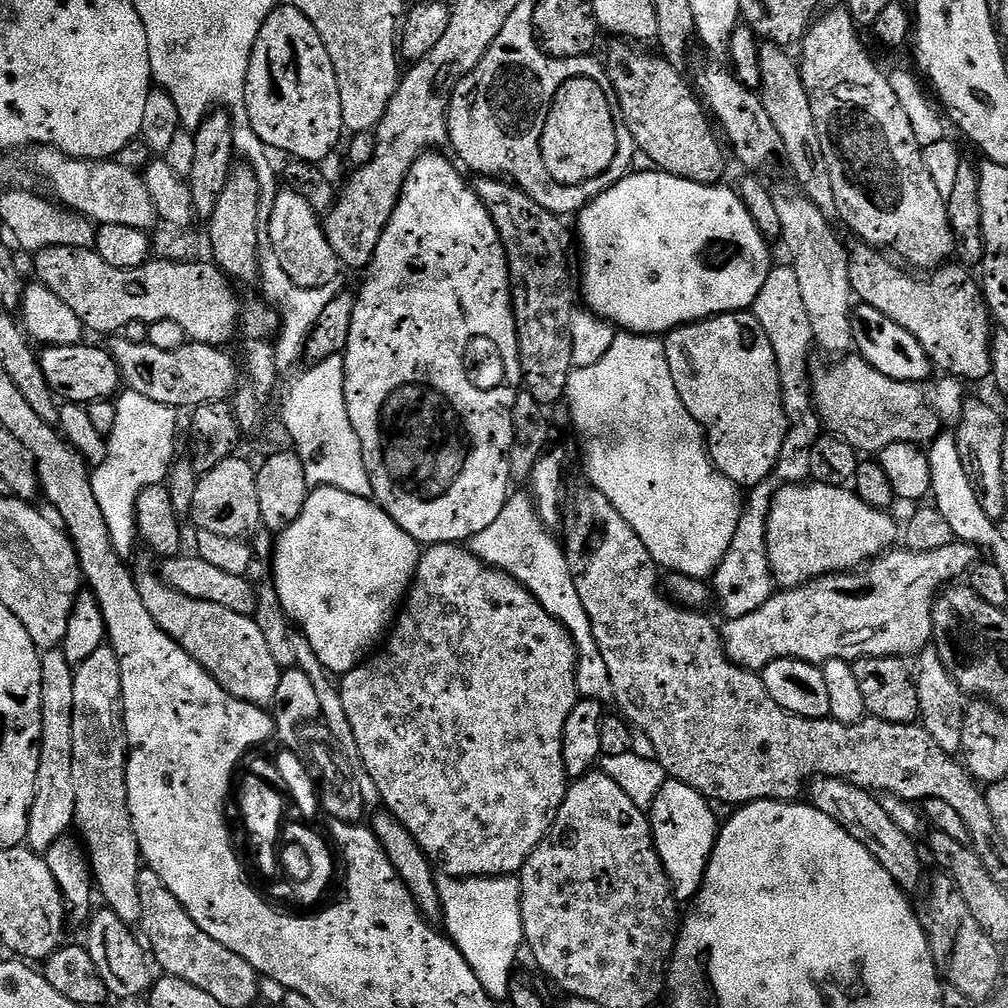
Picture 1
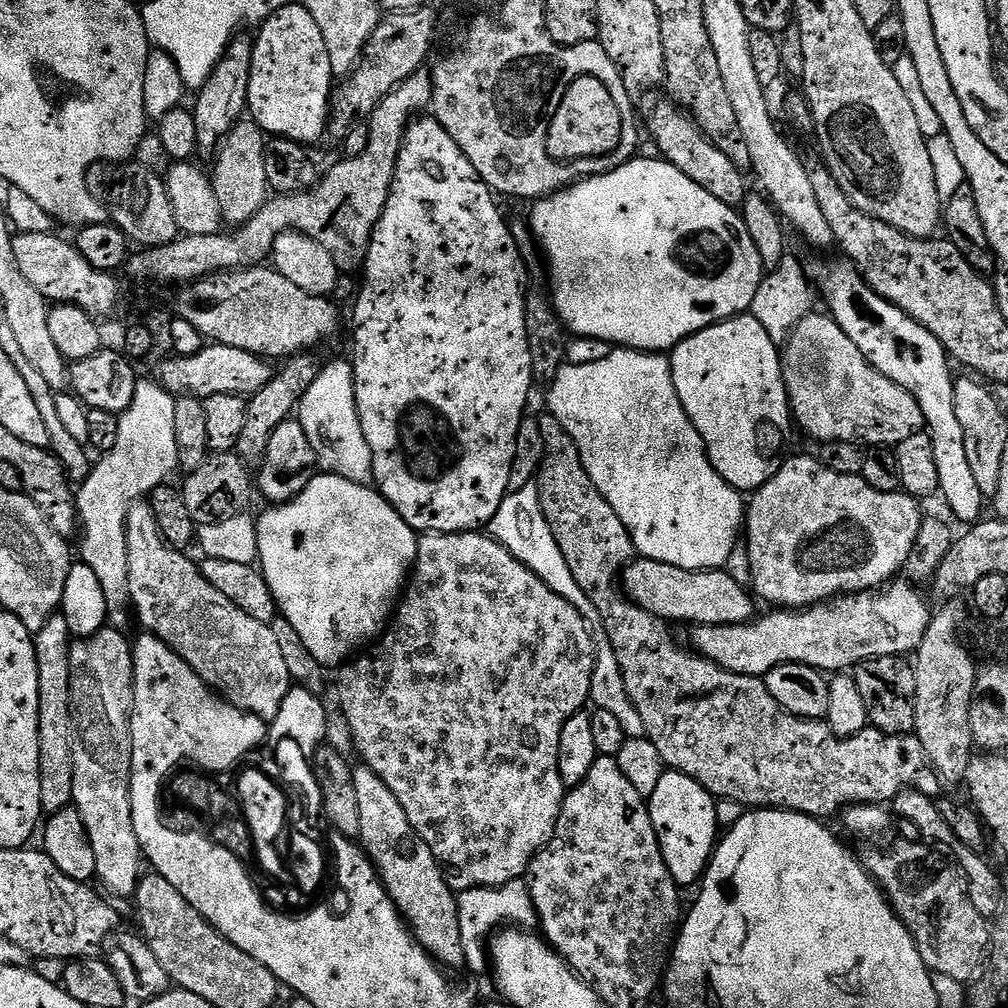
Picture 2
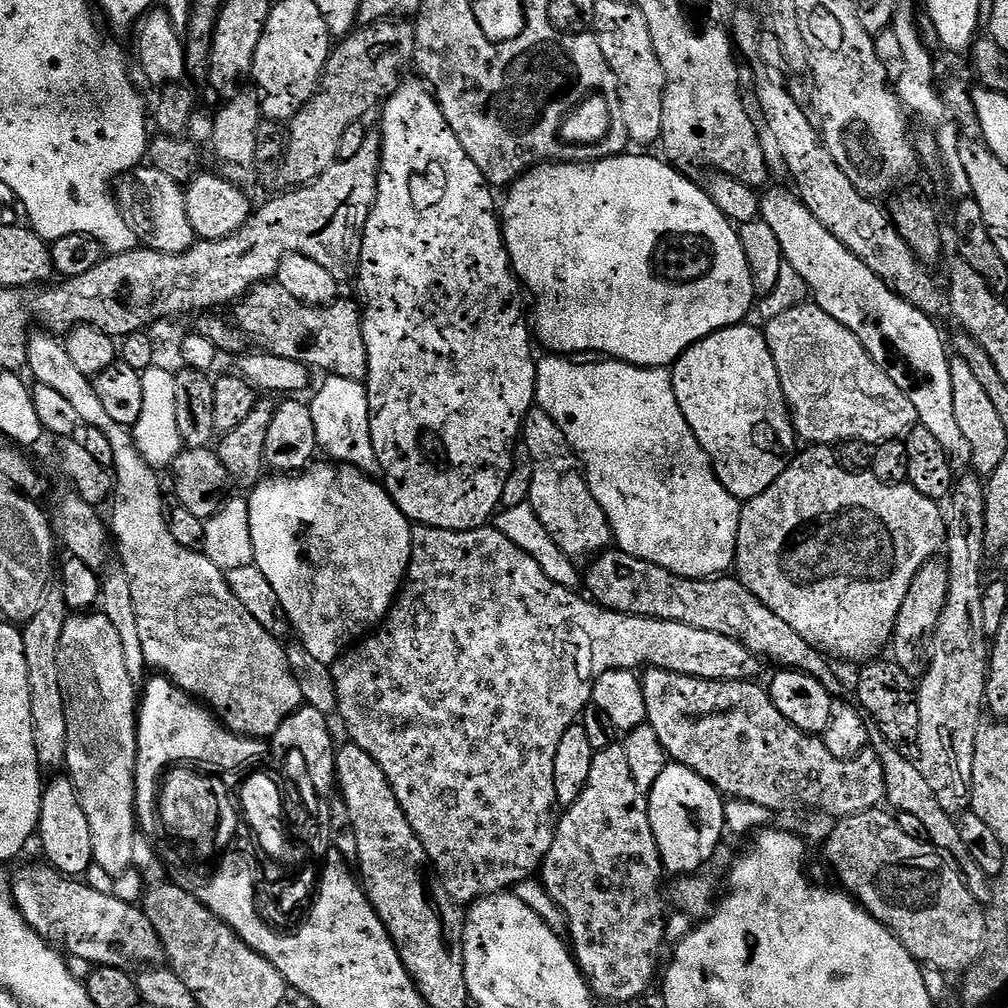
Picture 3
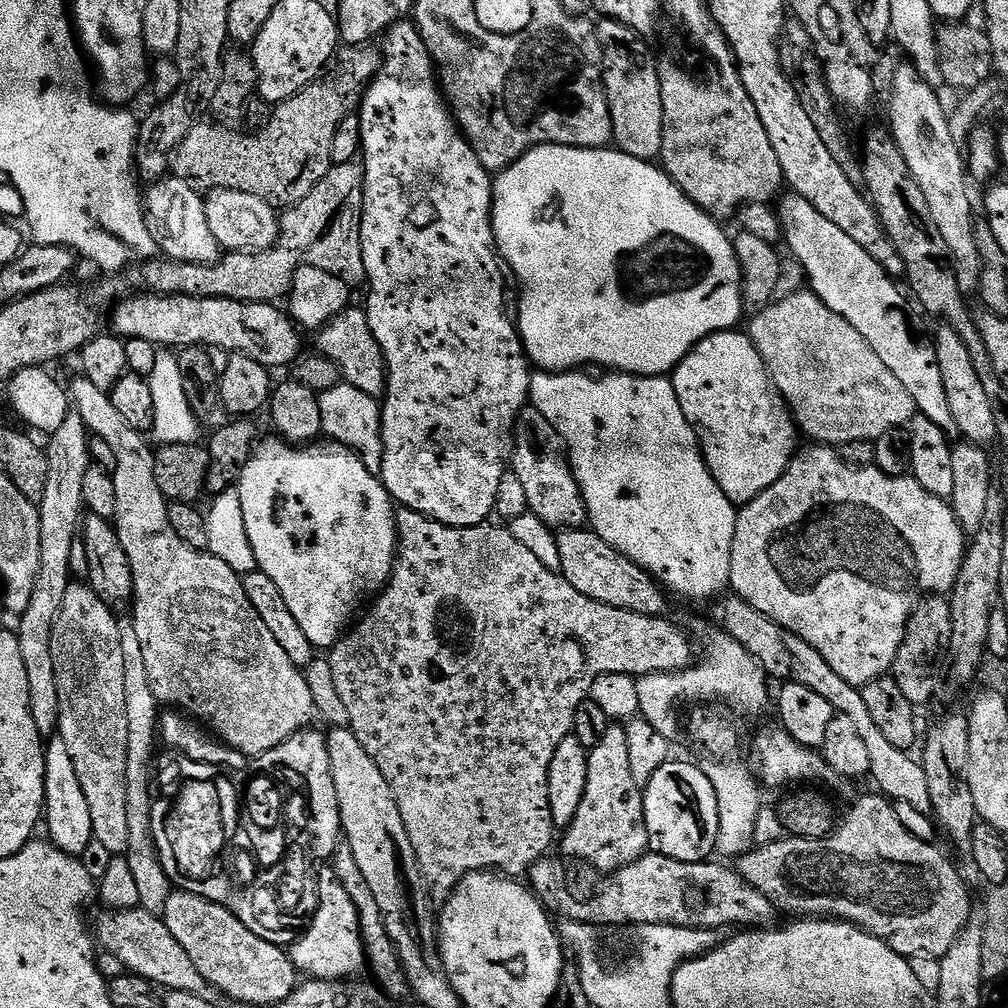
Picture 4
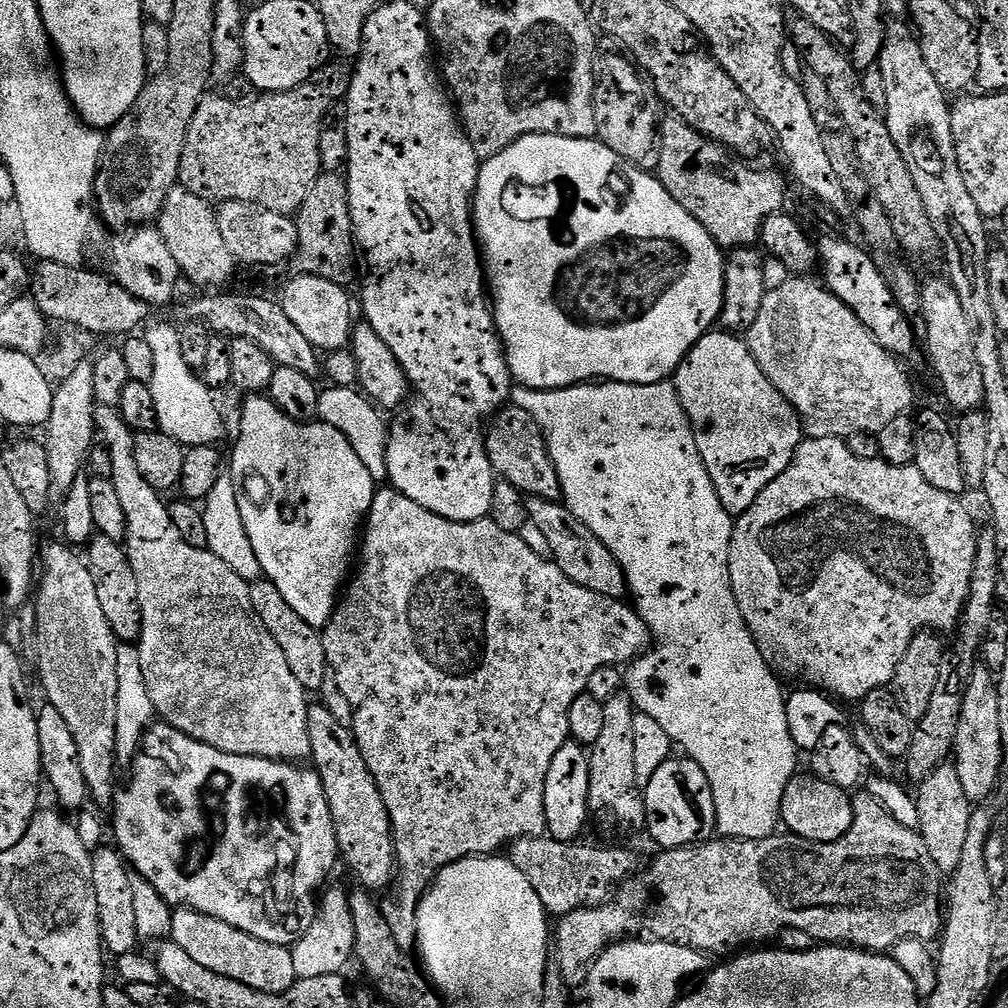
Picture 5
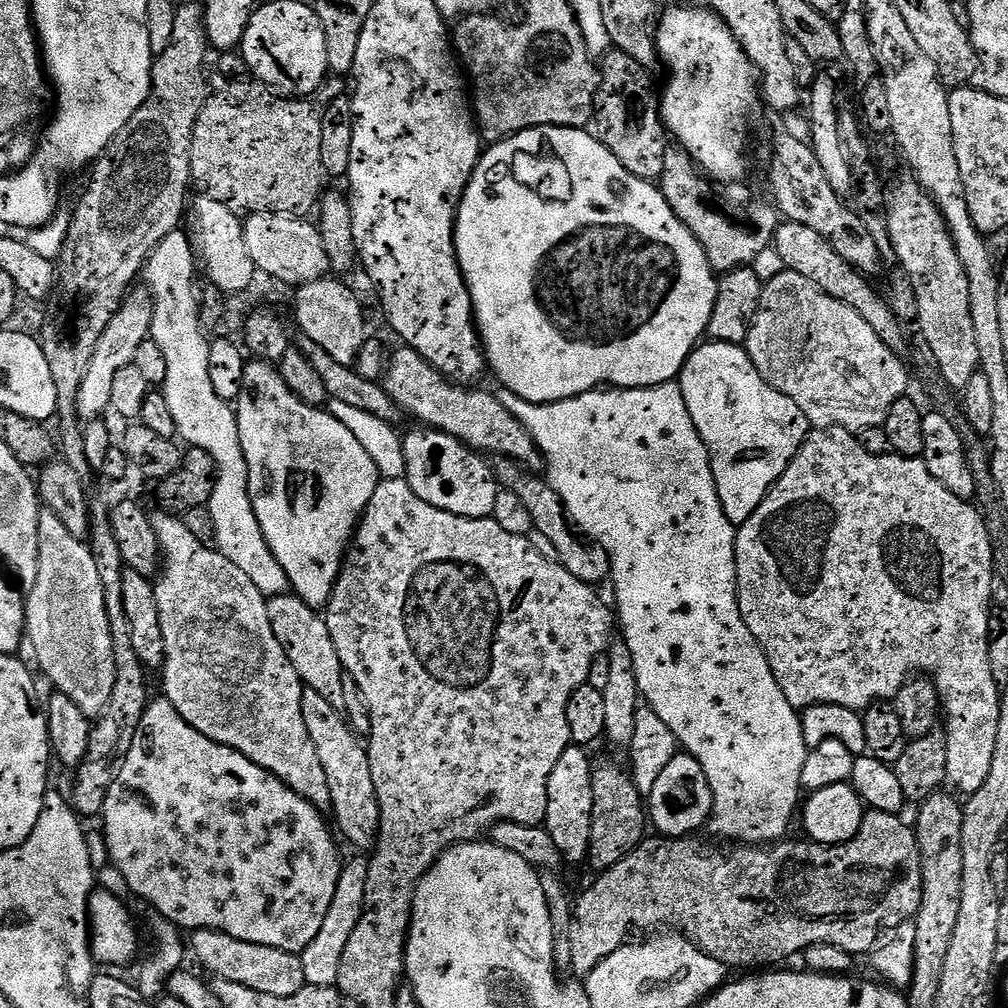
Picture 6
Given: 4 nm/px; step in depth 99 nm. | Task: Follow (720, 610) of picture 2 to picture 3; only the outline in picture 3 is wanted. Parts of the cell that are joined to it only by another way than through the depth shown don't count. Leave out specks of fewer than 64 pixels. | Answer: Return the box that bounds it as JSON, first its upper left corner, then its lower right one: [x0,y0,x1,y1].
[586,550,840,693]

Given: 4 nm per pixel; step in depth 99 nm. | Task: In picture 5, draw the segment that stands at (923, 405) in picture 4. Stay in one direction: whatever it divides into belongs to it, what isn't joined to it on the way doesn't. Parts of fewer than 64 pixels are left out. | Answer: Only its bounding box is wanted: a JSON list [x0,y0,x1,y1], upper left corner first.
[818,236,918,358]

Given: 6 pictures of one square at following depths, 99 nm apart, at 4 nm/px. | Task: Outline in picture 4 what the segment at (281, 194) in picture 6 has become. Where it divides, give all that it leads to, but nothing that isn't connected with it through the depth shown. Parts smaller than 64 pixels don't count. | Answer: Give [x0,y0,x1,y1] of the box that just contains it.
[170,46,382,206]

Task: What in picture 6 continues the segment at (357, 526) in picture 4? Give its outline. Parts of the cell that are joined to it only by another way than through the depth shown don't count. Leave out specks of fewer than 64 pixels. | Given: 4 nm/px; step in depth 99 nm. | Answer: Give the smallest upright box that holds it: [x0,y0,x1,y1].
[234,359,382,609]

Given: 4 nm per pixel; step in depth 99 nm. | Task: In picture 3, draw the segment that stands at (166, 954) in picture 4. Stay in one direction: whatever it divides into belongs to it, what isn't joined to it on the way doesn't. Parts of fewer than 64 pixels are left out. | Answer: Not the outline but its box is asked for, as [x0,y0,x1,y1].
[11,863,165,968]

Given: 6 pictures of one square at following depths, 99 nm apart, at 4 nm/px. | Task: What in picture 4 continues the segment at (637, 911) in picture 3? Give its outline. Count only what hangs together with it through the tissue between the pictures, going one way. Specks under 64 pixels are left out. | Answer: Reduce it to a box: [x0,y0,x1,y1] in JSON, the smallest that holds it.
[562,726,649,874]

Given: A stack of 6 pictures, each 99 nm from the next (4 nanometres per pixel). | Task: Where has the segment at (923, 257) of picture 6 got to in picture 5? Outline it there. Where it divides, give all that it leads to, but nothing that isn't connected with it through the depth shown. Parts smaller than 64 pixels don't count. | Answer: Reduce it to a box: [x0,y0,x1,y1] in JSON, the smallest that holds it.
[920,278,984,413]

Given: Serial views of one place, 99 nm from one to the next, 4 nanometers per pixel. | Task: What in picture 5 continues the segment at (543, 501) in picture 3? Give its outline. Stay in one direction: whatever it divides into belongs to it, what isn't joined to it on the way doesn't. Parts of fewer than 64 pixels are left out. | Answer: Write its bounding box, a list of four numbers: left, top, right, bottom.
[486,406,561,501]

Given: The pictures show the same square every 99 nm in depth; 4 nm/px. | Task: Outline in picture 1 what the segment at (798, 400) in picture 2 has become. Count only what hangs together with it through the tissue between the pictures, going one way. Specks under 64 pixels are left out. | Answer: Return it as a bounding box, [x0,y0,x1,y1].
[812,354,965,454]

